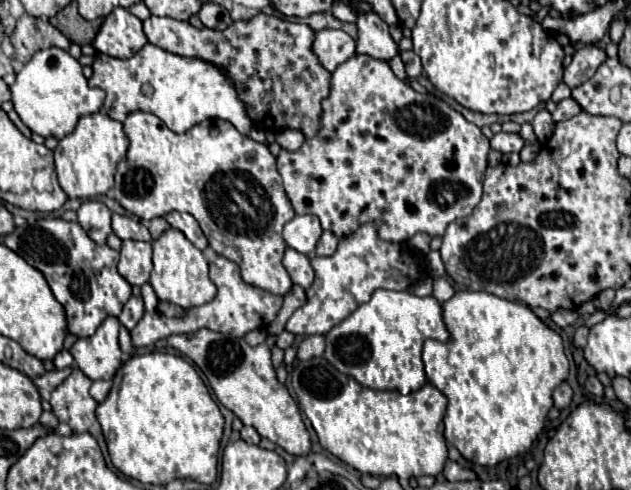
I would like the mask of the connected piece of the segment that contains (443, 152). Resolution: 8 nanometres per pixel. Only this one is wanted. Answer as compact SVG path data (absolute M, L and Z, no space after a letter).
M354 54L350 60L346 60L342 66L338 66L334 70L334 74L332 74L332 90L330 90L330 96L324 100L324 116L322 116L320 132L312 140L306 140L294 152L282 150L280 156L278 156L278 172L280 172L282 180L284 180L284 190L286 190L288 198L290 198L290 202L292 202L294 212L298 212L298 214L316 214L320 218L322 228L324 230L332 230L338 238L348 236L362 222L370 222L370 220L378 220L380 218L386 224L386 226L380 226L380 230L378 230L382 240L406 242L416 232L426 232L430 236L442 236L450 222L454 222L460 216L472 214L472 210L476 208L476 204L482 198L482 180L484 180L484 172L486 172L486 166L488 166L486 164L488 150L490 150L488 138L480 132L480 128L476 124L468 122L460 112L456 112L444 100L440 100L434 94L420 94L420 92L416 92L406 82L396 78L386 62L370 58L366 54Z

